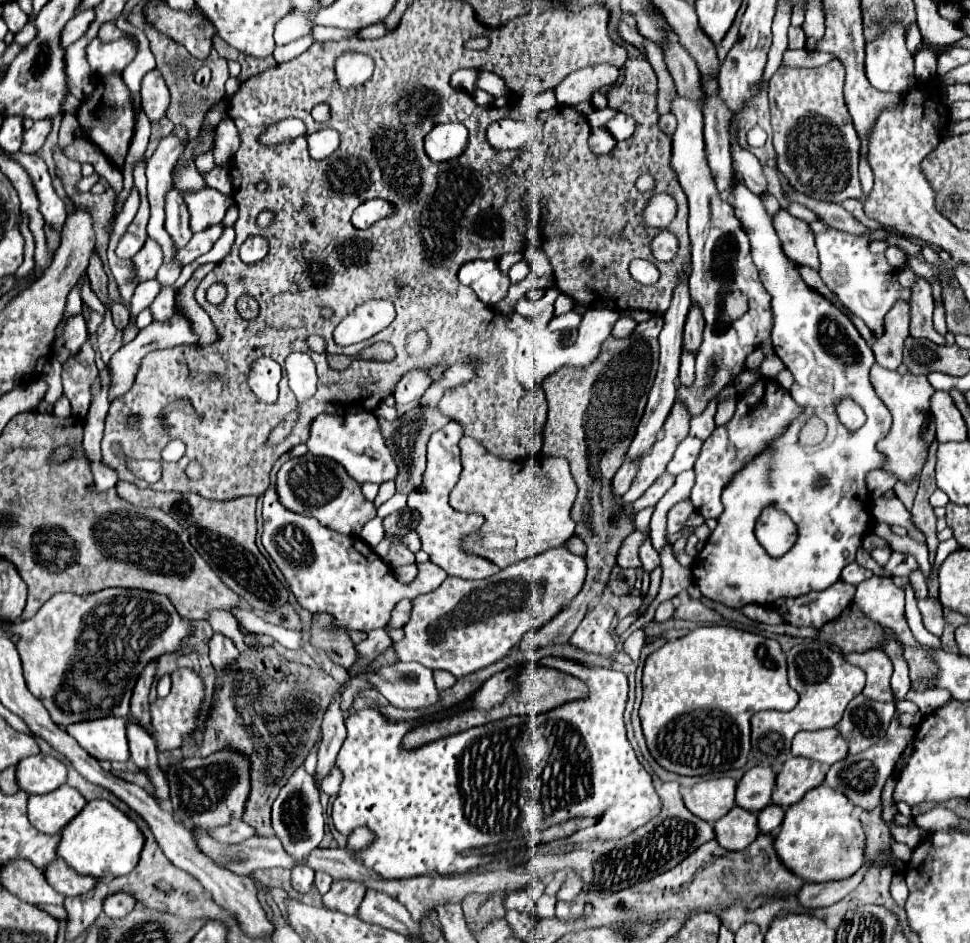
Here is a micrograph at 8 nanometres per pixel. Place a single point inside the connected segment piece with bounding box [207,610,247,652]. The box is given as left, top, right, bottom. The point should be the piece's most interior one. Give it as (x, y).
(223, 622)

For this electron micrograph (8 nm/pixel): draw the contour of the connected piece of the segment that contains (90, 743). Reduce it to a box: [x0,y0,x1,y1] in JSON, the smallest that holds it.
[67,718,129,762]

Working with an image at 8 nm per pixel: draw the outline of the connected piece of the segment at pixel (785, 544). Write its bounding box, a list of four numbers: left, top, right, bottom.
[756,506,798,556]

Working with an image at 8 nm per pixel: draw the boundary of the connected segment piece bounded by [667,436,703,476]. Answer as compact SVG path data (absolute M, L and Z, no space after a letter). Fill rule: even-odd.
M693 436L685 438L685 440L679 444L679 448L677 448L675 456L671 458L671 462L667 464L667 474L679 476L681 472L691 470L693 464L695 464L695 460L697 460L697 456L699 456L701 444L703 444L703 442L697 440L697 438L693 438Z

